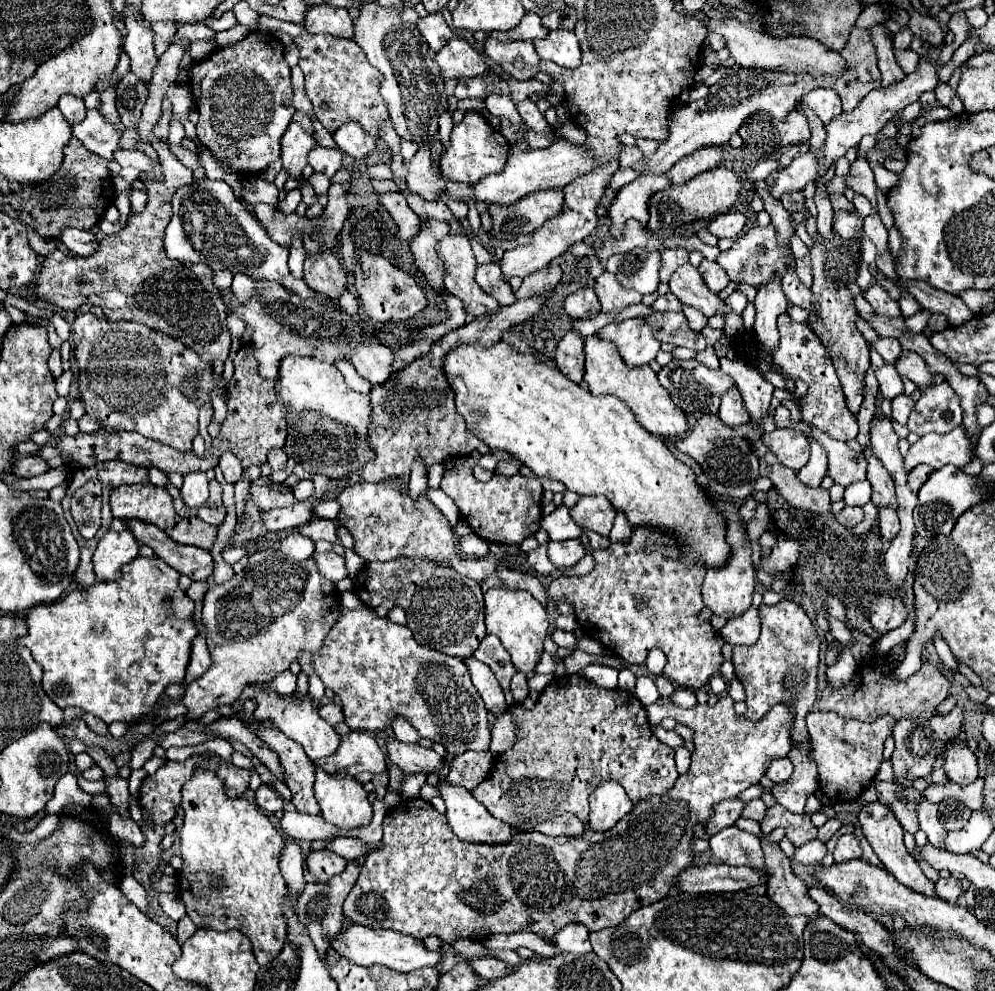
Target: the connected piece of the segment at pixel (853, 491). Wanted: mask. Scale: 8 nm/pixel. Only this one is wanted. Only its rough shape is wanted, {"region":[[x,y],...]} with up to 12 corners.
{"region":[[867,481],[845,489],[847,505],[863,507],[871,499]]}

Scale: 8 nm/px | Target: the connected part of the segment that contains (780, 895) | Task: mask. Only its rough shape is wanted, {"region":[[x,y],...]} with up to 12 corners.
{"region":[[761,835],[769,871],[767,895],[787,915],[817,917],[807,885],[787,855]]}

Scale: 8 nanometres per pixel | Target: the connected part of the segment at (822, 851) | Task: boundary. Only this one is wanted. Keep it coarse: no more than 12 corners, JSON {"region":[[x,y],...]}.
{"region":[[819,839],[797,849],[797,863],[819,865],[827,847]]}

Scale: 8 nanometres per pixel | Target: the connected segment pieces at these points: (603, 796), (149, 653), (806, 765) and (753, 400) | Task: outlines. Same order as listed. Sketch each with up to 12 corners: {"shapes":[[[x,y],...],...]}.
{"shapes":[[[603,781],[591,793],[589,829],[613,829],[633,809],[623,787]],[[163,559],[33,607],[61,709],[107,725],[183,681],[199,633]],[[811,743],[793,745],[793,775],[771,795],[791,813],[803,813],[819,789]],[[745,361],[721,363],[755,423],[775,387]]]}

